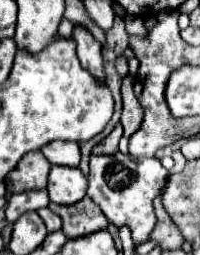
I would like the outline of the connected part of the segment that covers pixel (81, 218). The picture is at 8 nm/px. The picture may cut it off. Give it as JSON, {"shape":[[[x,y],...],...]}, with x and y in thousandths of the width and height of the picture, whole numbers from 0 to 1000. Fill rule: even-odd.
{"shape":[[[435,765],[365,804],[245,796],[245,820],[275,827],[285,843],[305,843],[315,914],[345,937],[375,937],[395,922],[435,922],[455,906],[495,906],[495,898],[535,890],[535,859],[495,827],[495,804],[475,804]]]}

